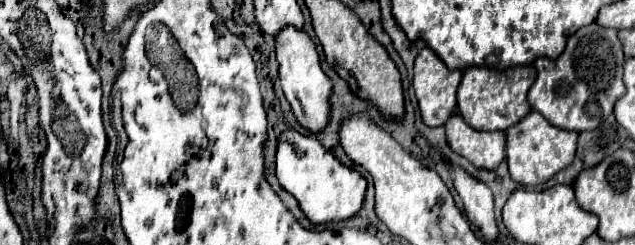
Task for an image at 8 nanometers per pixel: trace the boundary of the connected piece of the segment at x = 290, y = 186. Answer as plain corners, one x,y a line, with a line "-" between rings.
289,127
281,133
277,153
275,153
275,175
281,187
291,193
297,201
307,219
315,225
341,221
359,211
363,205
367,181
355,169
345,167
331,151
327,151
317,137
299,133
297,129

